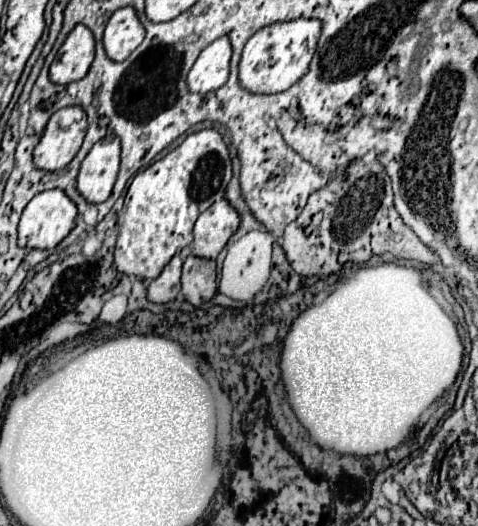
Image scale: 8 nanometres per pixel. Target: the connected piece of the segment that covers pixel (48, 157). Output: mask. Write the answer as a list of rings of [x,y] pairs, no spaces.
[[[67,106],[57,110],[35,146],[33,164],[39,170],[55,172],[67,166],[79,152],[87,132],[87,114],[81,106]]]

